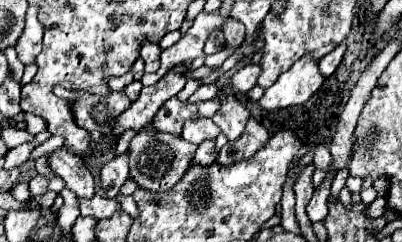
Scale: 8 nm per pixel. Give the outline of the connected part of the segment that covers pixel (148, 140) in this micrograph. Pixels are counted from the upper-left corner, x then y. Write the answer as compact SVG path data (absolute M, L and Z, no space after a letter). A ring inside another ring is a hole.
M138 132L128 146L128 164L130 164L130 178L146 190L154 192L164 192L172 188L182 174L188 170L192 164L196 144L182 140L180 136L174 134L162 134L162 132Z

